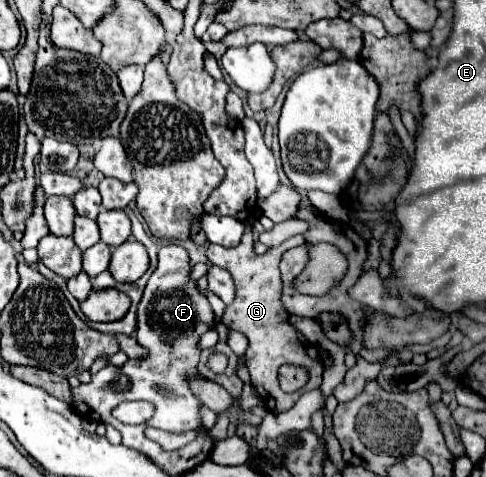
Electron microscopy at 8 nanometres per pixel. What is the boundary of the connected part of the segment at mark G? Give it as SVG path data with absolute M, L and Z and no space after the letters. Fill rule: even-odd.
M255 219L248 221L239 246L223 248L223 246L217 246L217 244L209 244L207 258L209 258L211 264L225 268L233 276L235 300L229 306L225 306L221 322L229 328L235 328L235 330L243 332L249 338L249 348L245 350L243 358L245 358L245 364L247 364L249 374L251 374L251 386L263 398L267 410L273 412L273 414L279 414L279 412L289 410L301 394L321 386L321 374L323 374L325 366L321 364L321 360L319 360L321 356L315 354L313 346L311 346L311 354L307 354L309 344L303 344L297 336L293 338L289 334L289 330L285 330L285 320L287 320L289 314L281 308L281 300L279 300L281 288L283 288L281 274L279 274L279 258L285 250L305 244L305 238L303 236L293 236L293 238L285 240L281 246L271 248L265 254L257 256L254 252L252 236L255 221ZM281 364L293 364L293 366L305 368L309 372L307 384L293 394L285 394L279 388L279 378L277 378L277 370L279 370Z

